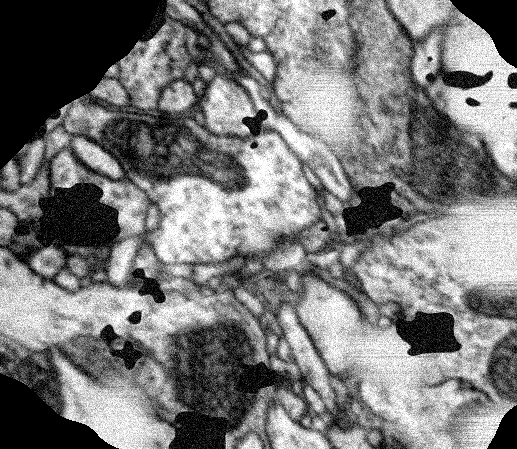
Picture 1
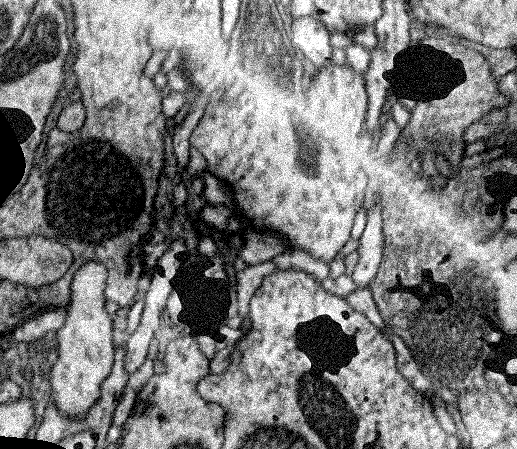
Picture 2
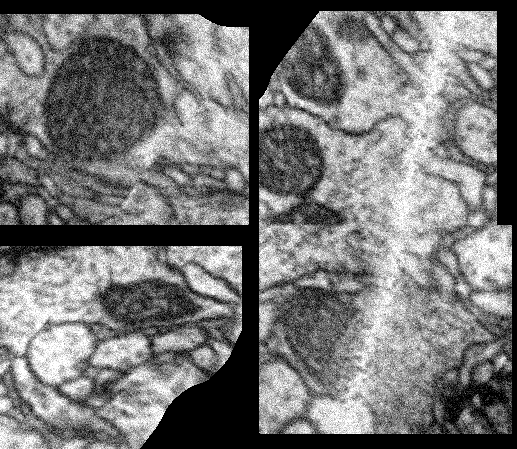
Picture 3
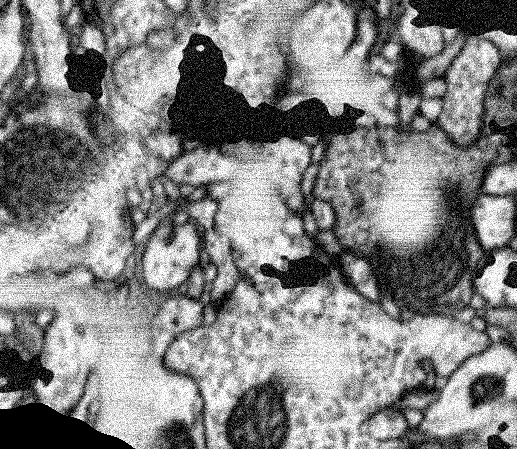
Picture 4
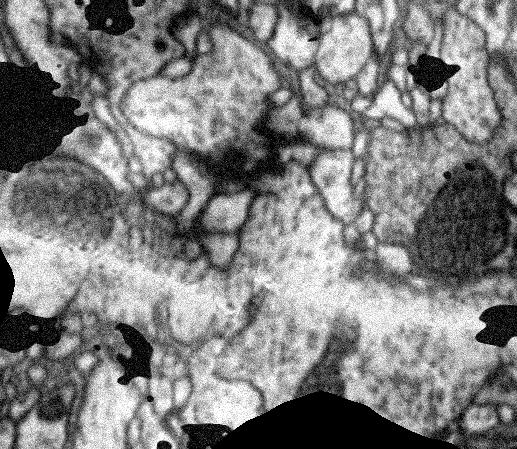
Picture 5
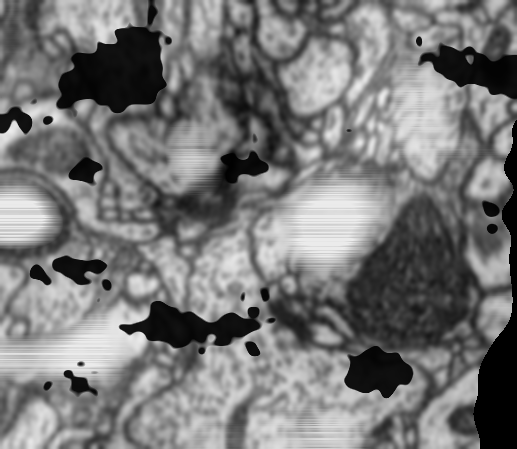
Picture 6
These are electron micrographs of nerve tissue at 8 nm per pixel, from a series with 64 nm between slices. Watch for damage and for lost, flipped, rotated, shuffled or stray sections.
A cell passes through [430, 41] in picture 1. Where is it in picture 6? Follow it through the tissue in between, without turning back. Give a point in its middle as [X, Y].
[490, 178]

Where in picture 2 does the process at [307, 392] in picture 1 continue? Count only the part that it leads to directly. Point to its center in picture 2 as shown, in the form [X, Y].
[137, 310]

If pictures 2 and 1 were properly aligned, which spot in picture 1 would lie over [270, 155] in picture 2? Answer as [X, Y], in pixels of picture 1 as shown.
[212, 205]

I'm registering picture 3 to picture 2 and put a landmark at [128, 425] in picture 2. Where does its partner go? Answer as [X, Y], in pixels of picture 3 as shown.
[393, 48]

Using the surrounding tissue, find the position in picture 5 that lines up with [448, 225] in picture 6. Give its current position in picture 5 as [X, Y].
[499, 178]

